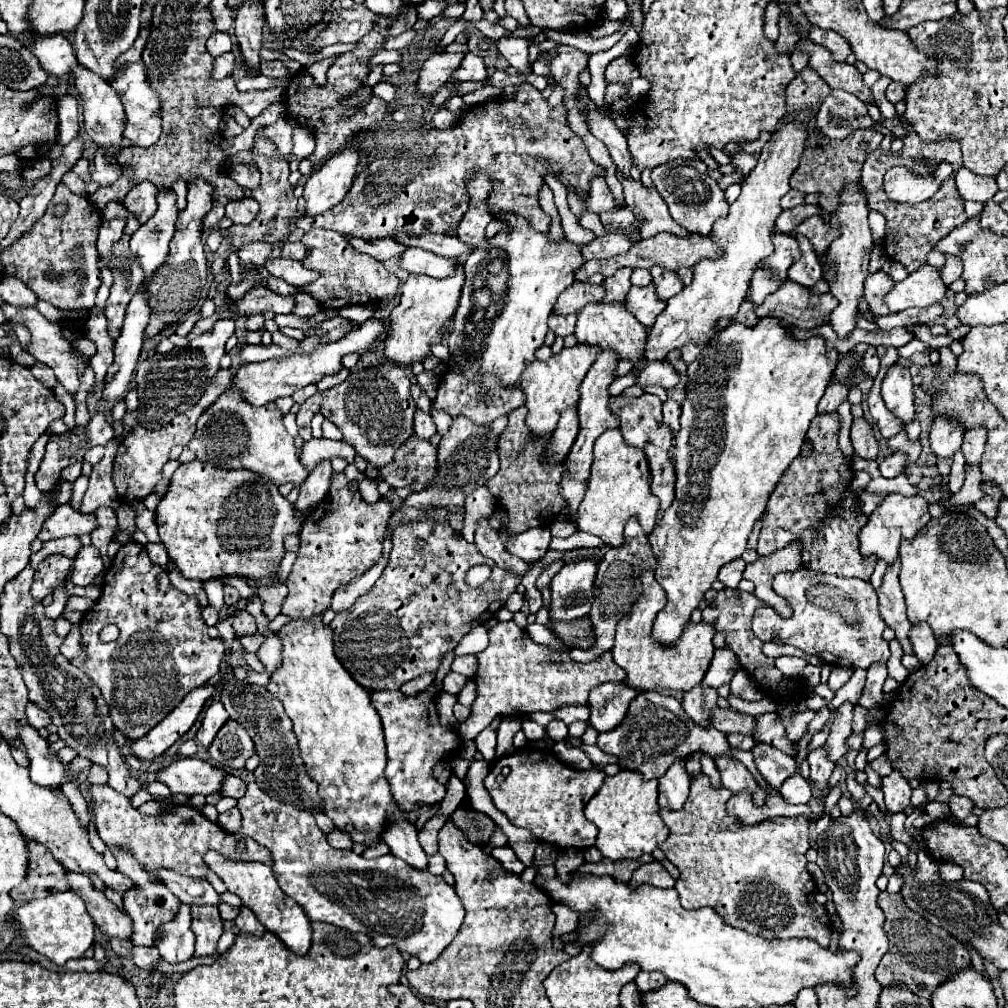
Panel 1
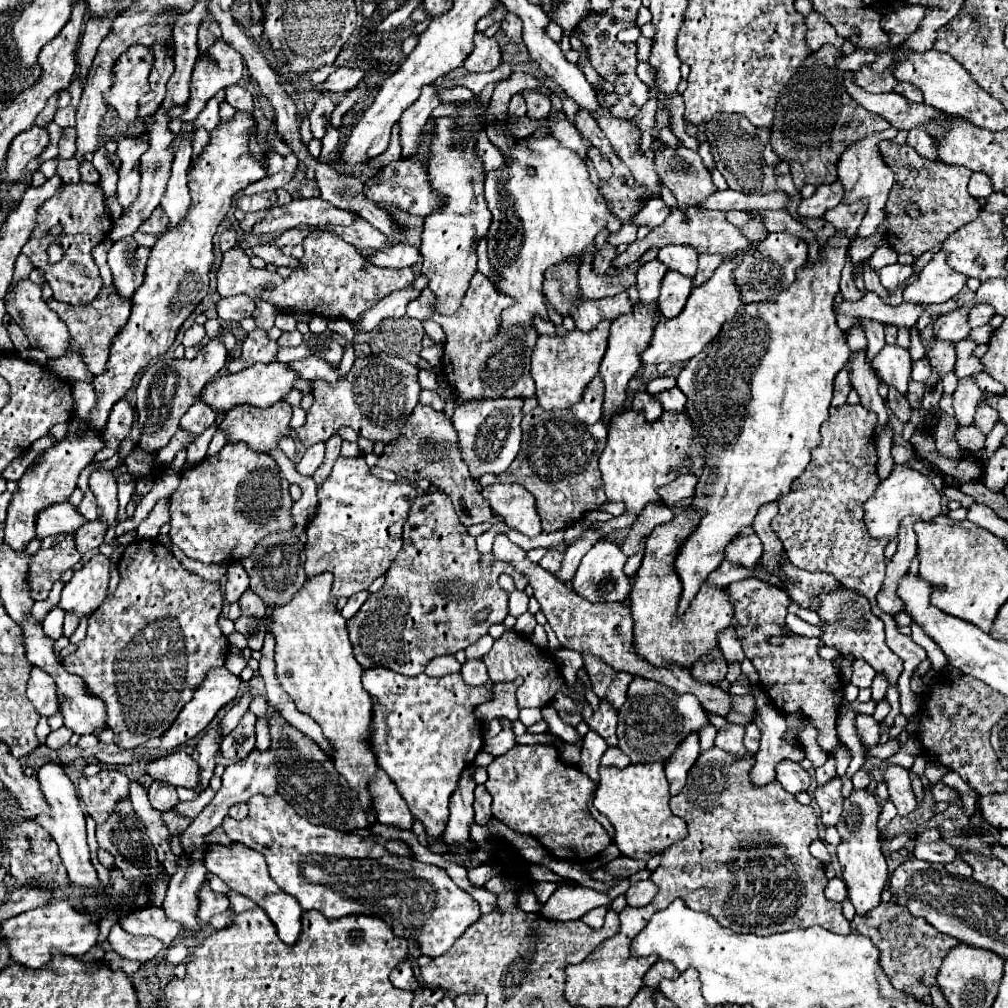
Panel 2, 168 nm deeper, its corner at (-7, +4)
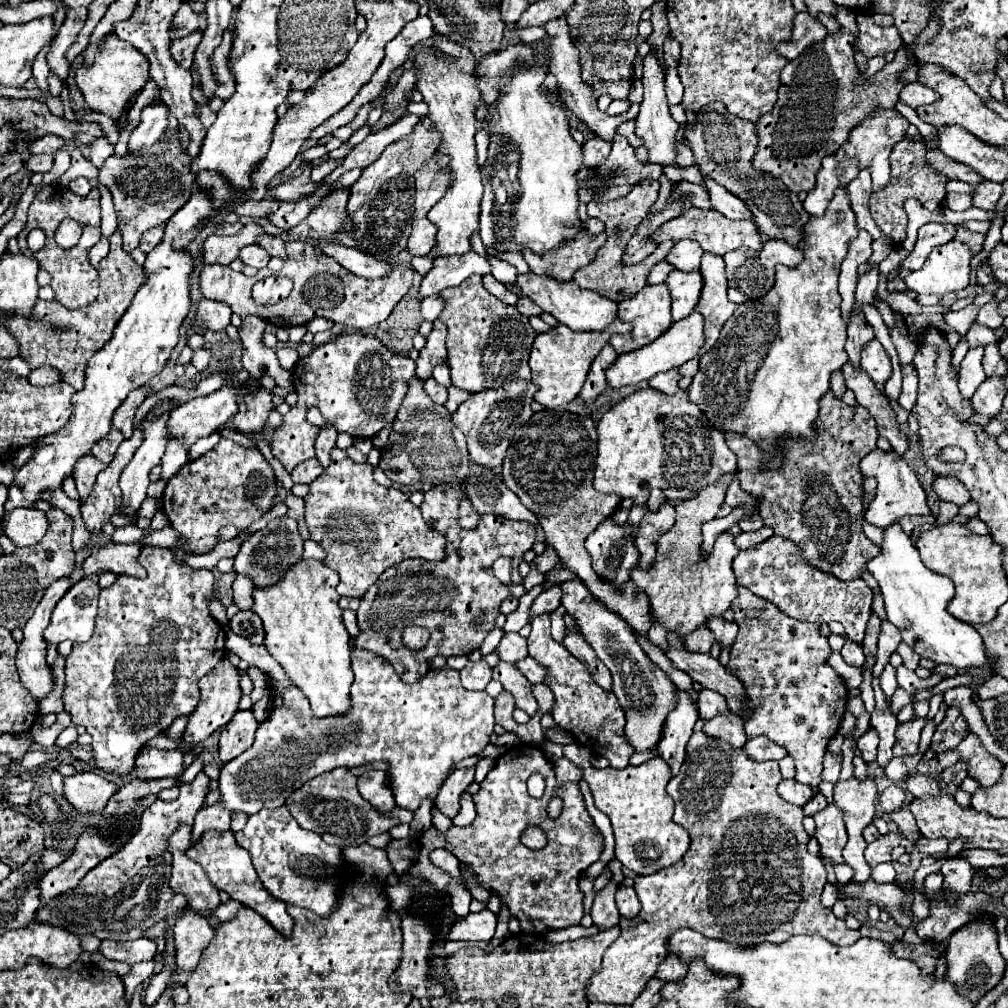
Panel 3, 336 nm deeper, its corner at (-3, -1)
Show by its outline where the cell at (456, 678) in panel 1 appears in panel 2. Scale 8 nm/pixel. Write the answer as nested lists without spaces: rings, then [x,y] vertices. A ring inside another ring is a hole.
[[[473,659],[473,661],[467,661],[463,667],[461,667],[461,673],[463,673],[463,679],[473,685],[473,687],[479,687],[479,685],[485,685],[489,681],[489,675],[487,675],[487,667],[483,663],[483,659]]]

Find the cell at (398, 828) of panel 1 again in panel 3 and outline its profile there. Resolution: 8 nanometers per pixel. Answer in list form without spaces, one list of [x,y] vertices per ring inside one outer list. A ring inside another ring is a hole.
[[[369,770],[365,774],[361,774],[361,778],[357,780],[357,788],[359,794],[371,804],[375,806],[379,812],[387,814],[395,808],[395,800],[387,782],[387,774],[381,770]]]

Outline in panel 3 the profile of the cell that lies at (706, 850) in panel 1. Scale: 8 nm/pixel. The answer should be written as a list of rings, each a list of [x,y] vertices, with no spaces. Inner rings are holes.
[[[703,732],[691,736],[687,744],[687,758],[681,772],[669,780],[667,794],[675,802],[673,820],[679,822],[691,838],[691,846],[685,856],[651,876],[639,876],[635,880],[635,892],[641,900],[641,912],[635,918],[621,918],[621,936],[605,950],[603,964],[595,976],[587,982],[587,1002],[607,1002],[631,1006],[641,994],[645,984],[655,976],[657,966],[667,956],[667,936],[681,926],[695,928],[707,938],[719,938],[731,944],[751,946],[761,942],[783,942],[795,934],[819,934],[833,944],[849,946],[861,938],[859,930],[849,930],[829,908],[821,906],[821,892],[827,882],[825,864],[817,856],[807,852],[809,834],[803,828],[803,810],[785,802],[777,794],[777,784],[783,780],[777,762],[753,762],[743,750],[731,748],[723,740],[713,740]],[[771,850],[785,850],[785,856],[765,866]],[[789,868],[799,868],[799,892],[795,892]]]

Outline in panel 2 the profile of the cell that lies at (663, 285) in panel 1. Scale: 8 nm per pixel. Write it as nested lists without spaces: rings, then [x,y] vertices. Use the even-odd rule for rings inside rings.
[[[665,245],[659,249],[659,261],[665,263],[669,269],[677,269],[687,277],[695,277],[697,271],[697,249],[683,247],[683,245]]]

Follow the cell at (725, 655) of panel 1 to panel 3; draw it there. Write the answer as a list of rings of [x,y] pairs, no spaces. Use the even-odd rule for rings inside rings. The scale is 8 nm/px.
[[[711,618],[707,622],[707,628],[715,634],[715,640],[721,644],[721,648],[729,648],[737,636],[737,624],[723,618]]]

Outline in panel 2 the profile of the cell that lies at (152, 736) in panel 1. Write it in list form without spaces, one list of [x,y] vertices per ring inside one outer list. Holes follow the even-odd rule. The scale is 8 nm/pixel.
[[[215,667],[215,669],[207,671],[205,681],[197,687],[191,703],[187,703],[187,707],[183,707],[183,711],[179,713],[179,717],[175,719],[175,723],[171,725],[167,735],[163,735],[161,749],[165,753],[173,753],[181,743],[185,743],[185,741],[193,739],[195,735],[199,735],[213,721],[213,717],[219,713],[219,709],[225,707],[227,703],[231,703],[237,697],[239,687],[241,687],[241,679],[237,675],[233,675],[233,673],[229,673],[227,667]]]

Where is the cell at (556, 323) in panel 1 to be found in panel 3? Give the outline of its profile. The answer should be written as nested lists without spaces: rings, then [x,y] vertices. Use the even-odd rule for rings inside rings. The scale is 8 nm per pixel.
[[[587,230],[579,232],[579,236],[575,240],[565,242],[563,246],[537,256],[529,250],[525,250],[525,262],[529,264],[531,272],[535,274],[545,274],[551,276],[559,282],[571,280],[573,272],[577,268],[583,268],[585,264],[589,264],[595,256],[595,252],[599,250],[599,246],[605,242],[605,234],[599,236],[591,236]]]

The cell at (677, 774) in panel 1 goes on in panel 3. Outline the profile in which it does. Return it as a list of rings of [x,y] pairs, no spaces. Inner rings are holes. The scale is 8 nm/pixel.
[[[681,692],[679,704],[667,716],[663,736],[657,746],[657,752],[669,764],[671,774],[679,772],[679,768],[687,756],[685,748],[687,748],[687,742],[689,742],[689,736],[693,732],[697,718],[699,718],[699,714],[697,714],[691,698],[687,696],[687,692]]]

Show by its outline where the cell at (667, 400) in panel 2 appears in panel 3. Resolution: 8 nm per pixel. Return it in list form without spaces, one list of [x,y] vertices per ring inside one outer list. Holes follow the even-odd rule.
[[[669,370],[669,372],[661,372],[661,374],[655,374],[651,380],[649,380],[649,386],[657,392],[663,392],[667,396],[673,396],[679,388],[677,388],[677,380],[679,380],[679,372],[677,370]]]

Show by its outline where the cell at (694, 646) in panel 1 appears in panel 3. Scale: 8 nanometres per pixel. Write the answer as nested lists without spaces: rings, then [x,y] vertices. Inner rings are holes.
[[[721,478],[717,484],[703,488],[695,498],[683,500],[675,506],[675,526],[661,534],[657,542],[657,556],[651,570],[641,570],[635,566],[631,570],[631,580],[637,586],[637,594],[645,594],[651,606],[653,626],[647,632],[647,640],[657,646],[663,654],[667,652],[667,638],[671,634],[685,638],[697,628],[705,626],[711,616],[723,616],[731,602],[737,598],[735,574],[731,570],[731,560],[739,554],[733,544],[731,534],[721,534],[715,540],[713,552],[701,558],[701,524],[713,520],[723,504],[729,478]]]

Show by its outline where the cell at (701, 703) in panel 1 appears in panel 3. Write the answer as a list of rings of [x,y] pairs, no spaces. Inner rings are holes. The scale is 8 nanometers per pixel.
[[[699,628],[699,630],[695,630],[691,636],[687,636],[687,640],[685,640],[685,648],[687,648],[689,652],[709,654],[713,642],[715,642],[713,632],[711,632],[709,628]]]

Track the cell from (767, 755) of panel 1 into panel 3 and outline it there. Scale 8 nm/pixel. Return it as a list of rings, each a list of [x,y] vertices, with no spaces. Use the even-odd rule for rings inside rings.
[[[781,780],[777,786],[777,792],[783,800],[795,806],[805,806],[807,800],[813,796],[813,788],[807,784],[799,784],[797,780]]]

